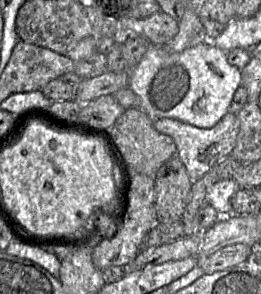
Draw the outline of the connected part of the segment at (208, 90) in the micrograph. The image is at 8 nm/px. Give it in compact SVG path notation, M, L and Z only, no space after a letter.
M211 41L200 43L182 52L171 52L164 45L150 46L140 62L128 69L129 87L140 97L140 108L152 118L174 118L199 128L212 128L228 112L236 90L242 85L241 69L231 65L227 52Z

